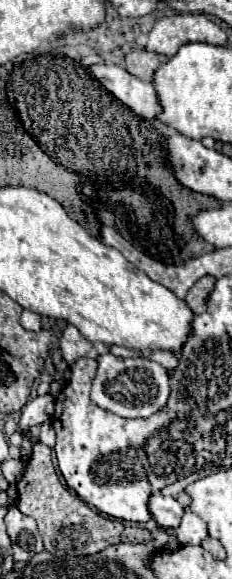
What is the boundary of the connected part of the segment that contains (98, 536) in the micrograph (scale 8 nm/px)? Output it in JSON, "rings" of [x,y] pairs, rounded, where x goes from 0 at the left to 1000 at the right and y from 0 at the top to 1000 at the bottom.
{"rings":[[[142,763],[142,784],[99,815],[99,826],[73,836],[73,850],[82,850],[73,877],[108,891],[151,895],[203,953],[254,964],[375,960],[375,957],[418,957],[478,940],[513,940],[513,922],[530,919],[530,905],[496,895],[470,895],[384,877],[306,843],[254,832],[228,798],[220,798],[211,770]]]}

